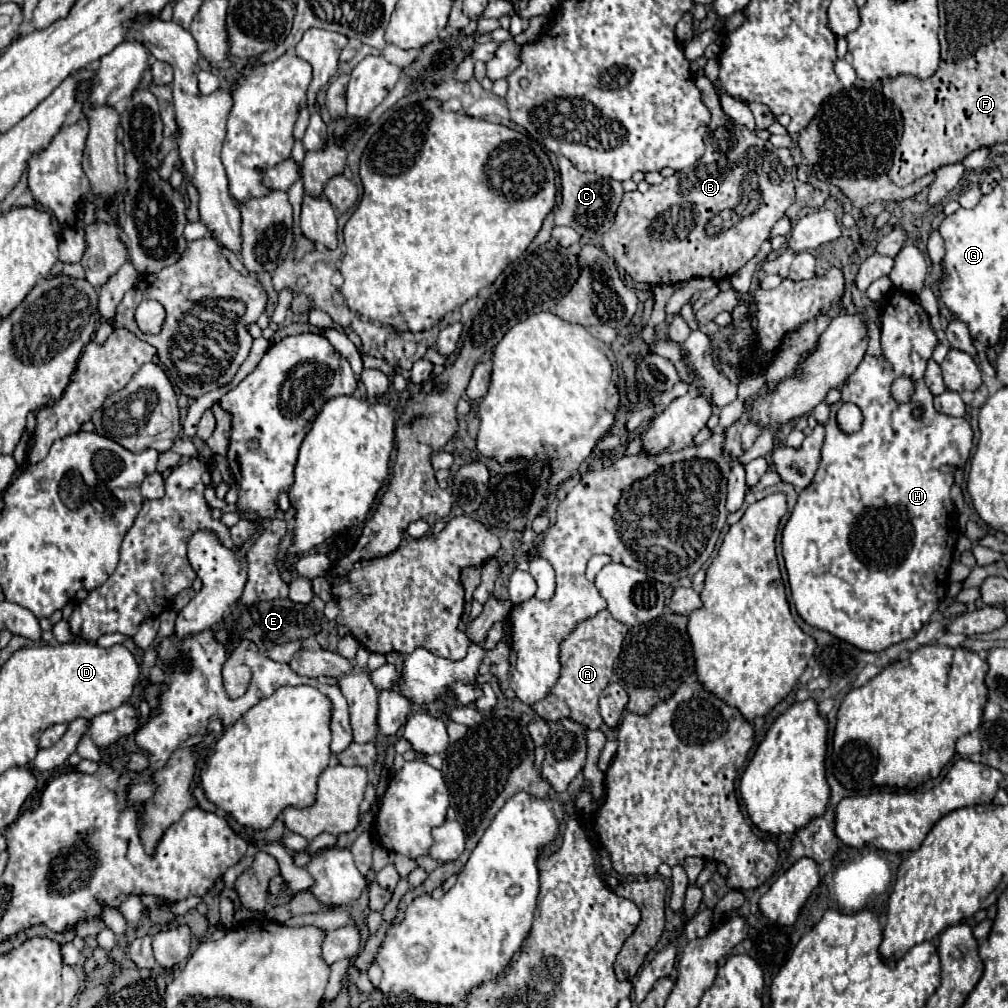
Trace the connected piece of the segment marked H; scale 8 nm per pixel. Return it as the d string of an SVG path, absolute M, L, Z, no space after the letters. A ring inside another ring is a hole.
M893 287L881 299L883 357L865 355L857 371L841 387L841 401L831 405L831 417L825 425L827 435L819 469L811 485L799 495L783 529L783 557L789 573L791 597L799 615L809 625L829 631L863 651L883 651L915 637L947 595L949 567L959 527L957 511L949 495L953 475L943 473L941 467L965 467L973 447L973 429L967 419L947 417L933 407L933 395L923 375L937 345L939 339L921 301ZM897 377L909 377L915 385L907 403L899 403L891 395L891 385ZM843 403L853 403L863 411L863 423L857 433L845 433L837 425L837 411ZM915 405L927 409L927 421L911 417Z

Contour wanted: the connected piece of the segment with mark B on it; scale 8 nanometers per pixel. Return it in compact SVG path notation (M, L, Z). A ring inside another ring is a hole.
M697 75L695 83L701 89L703 101L713 115L709 133L705 135L705 155L697 161L697 165L677 171L663 183L651 185L645 193L625 193L613 227L603 235L605 253L609 253L609 257L613 257L617 265L623 267L637 283L673 285L693 277L711 277L715 281L729 279L749 259L755 257L761 243L771 237L775 223L795 201L791 151L773 147L769 141L759 139L755 131L749 131L725 115L713 83L705 75ZM721 213L733 215L733 219L725 219Z

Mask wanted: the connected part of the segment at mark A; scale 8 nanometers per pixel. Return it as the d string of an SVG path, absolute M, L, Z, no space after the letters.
M601 611L597 617L577 625L577 629L561 643L561 677L549 697L533 705L535 715L547 721L571 719L587 725L589 729L599 729L603 723L599 713L599 697L612 679L614 661L621 653L625 633L627 627L615 621L609 611Z

